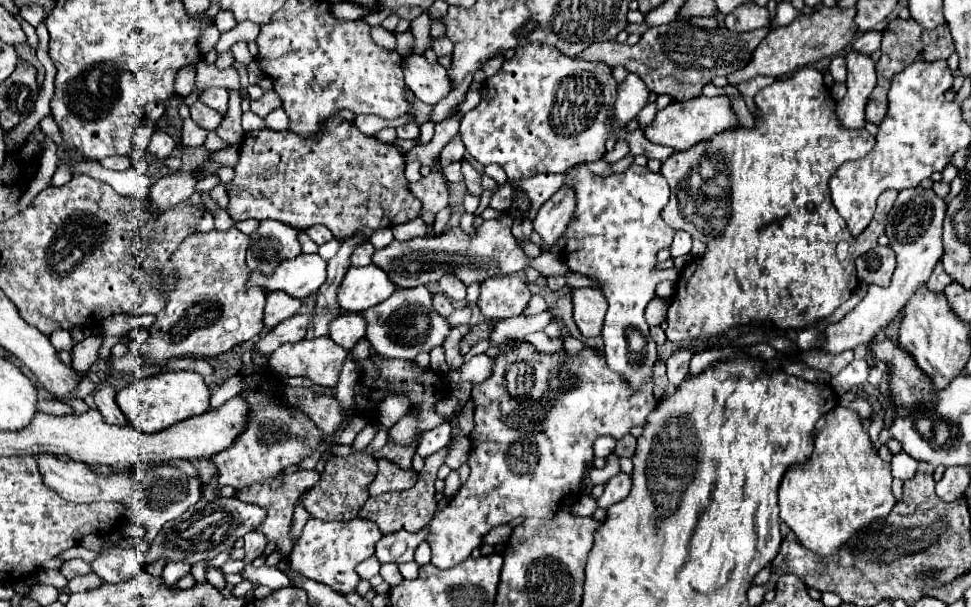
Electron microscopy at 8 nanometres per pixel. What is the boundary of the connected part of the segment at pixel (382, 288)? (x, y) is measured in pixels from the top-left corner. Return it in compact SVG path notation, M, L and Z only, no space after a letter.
M378 265L350 267L338 289L338 305L352 313L364 311L386 301L394 289L396 285L386 277L384 269L378 269Z

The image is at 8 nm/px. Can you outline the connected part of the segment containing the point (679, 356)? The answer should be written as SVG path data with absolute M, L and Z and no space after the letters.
M678 351L674 353L668 361L666 361L666 367L668 367L668 381L676 387L684 381L686 373L688 373L688 363L690 363L690 357L692 353L690 351Z

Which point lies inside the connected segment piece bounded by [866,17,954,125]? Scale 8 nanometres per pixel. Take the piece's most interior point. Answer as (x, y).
(904, 42)

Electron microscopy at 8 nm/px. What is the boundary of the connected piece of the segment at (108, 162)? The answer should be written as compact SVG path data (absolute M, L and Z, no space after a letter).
M116 155L116 157L106 157L106 159L102 159L100 163L102 163L102 167L106 167L106 169L122 171L122 169L128 169L128 167L130 167L130 157L120 157L120 155Z

